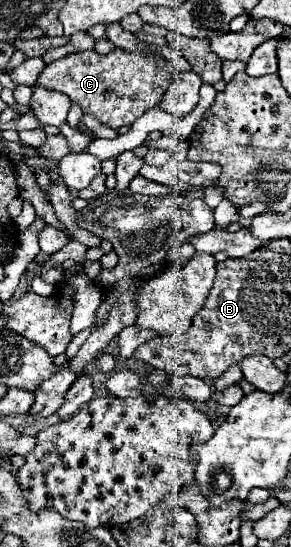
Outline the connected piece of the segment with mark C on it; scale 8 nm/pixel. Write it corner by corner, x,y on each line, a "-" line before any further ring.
114,49
108,55
98,55
96,51
72,53
54,63
48,63
34,85
66,93
82,107
84,115
94,115
100,123
120,129
122,125
132,125
144,111
156,107
164,99
174,79
176,67
172,63
158,67
156,59
144,53

